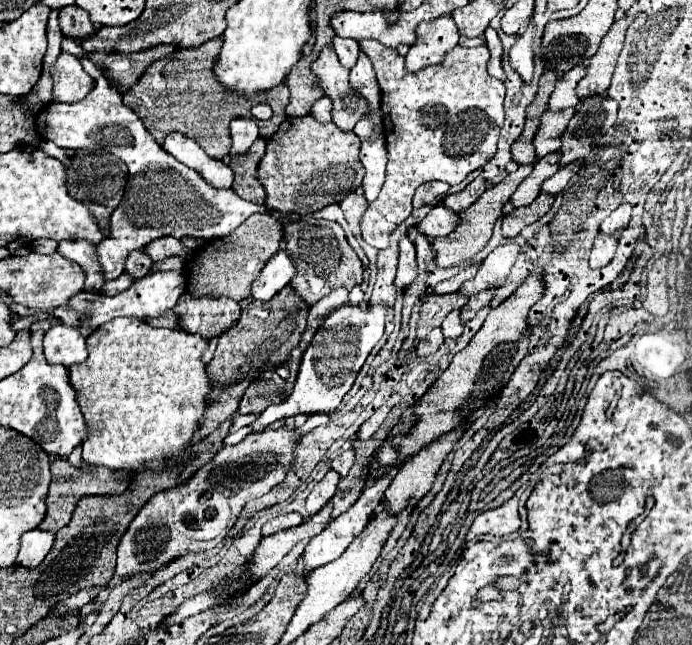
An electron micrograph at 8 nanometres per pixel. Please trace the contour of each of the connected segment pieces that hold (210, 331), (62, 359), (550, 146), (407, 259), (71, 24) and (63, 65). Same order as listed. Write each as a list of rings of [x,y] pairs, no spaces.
[[[184,291],[172,311],[182,331],[214,339],[238,323],[242,309],[230,297],[194,297]]]
[[[54,325],[44,337],[44,355],[50,363],[60,363],[66,367],[72,363],[82,363],[88,357],[86,337],[74,327]]]
[[[562,109],[562,111],[546,111],[542,115],[542,125],[534,137],[534,147],[538,159],[546,157],[548,153],[554,153],[560,149],[560,137],[568,127],[568,121],[574,117],[576,109]]]
[[[404,235],[400,239],[400,257],[398,257],[398,275],[396,275],[396,289],[408,289],[418,277],[418,265],[416,265],[416,249],[412,241]]]
[[[68,5],[60,9],[60,25],[62,33],[74,41],[84,41],[96,33],[88,13],[78,5]]]
[[[64,51],[50,69],[50,75],[54,81],[52,103],[74,103],[84,99],[94,89],[94,79],[82,69],[80,59]]]

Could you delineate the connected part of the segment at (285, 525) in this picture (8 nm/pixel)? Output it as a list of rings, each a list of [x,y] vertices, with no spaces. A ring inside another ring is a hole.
[[[288,513],[288,515],[280,515],[280,517],[274,517],[270,519],[264,527],[262,527],[262,533],[264,535],[272,535],[276,531],[282,531],[282,529],[290,529],[290,527],[296,527],[300,525],[304,519],[300,513]]]

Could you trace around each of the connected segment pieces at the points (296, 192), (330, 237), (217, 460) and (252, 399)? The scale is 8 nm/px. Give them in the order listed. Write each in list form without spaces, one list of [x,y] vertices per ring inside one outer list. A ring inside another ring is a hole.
[[[312,115],[304,117],[286,117],[278,133],[266,141],[266,155],[258,165],[258,181],[266,191],[266,207],[282,215],[290,213],[314,213],[332,203],[340,203],[350,191],[356,191],[364,179],[364,165],[358,159],[360,139],[354,131],[342,131],[332,121],[320,123]]]
[[[310,219],[310,221],[296,221],[282,225],[286,229],[286,251],[294,257],[294,265],[298,275],[290,283],[290,287],[298,293],[298,297],[312,307],[316,301],[326,297],[332,289],[344,287],[352,291],[352,287],[362,283],[362,261],[358,259],[356,251],[348,245],[344,229],[334,221],[324,219]]]
[[[286,425],[252,433],[240,445],[222,447],[218,455],[198,469],[186,485],[172,489],[170,493],[158,493],[150,505],[144,505],[130,523],[130,529],[124,533],[118,545],[116,575],[126,579],[142,573],[154,573],[176,557],[198,551],[194,545],[182,545],[182,537],[192,541],[210,541],[228,533],[250,499],[266,495],[272,487],[284,481],[296,457],[298,443],[300,435],[296,429]]]
[[[274,369],[264,373],[264,381],[252,381],[252,385],[246,389],[238,413],[248,415],[256,413],[260,415],[268,405],[280,403],[286,399],[286,381],[274,373]]]

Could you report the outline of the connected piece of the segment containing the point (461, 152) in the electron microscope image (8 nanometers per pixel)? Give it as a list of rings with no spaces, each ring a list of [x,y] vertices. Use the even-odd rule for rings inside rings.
[[[360,39],[364,51],[376,71],[382,89],[384,135],[388,149],[386,181],[374,203],[362,215],[360,231],[366,243],[386,249],[390,235],[412,213],[414,189],[426,181],[462,183],[472,171],[486,165],[494,153],[504,123],[504,85],[486,73],[486,45],[450,49],[438,65],[428,65],[416,73],[406,69],[406,61],[396,49],[384,47],[374,39]]]

